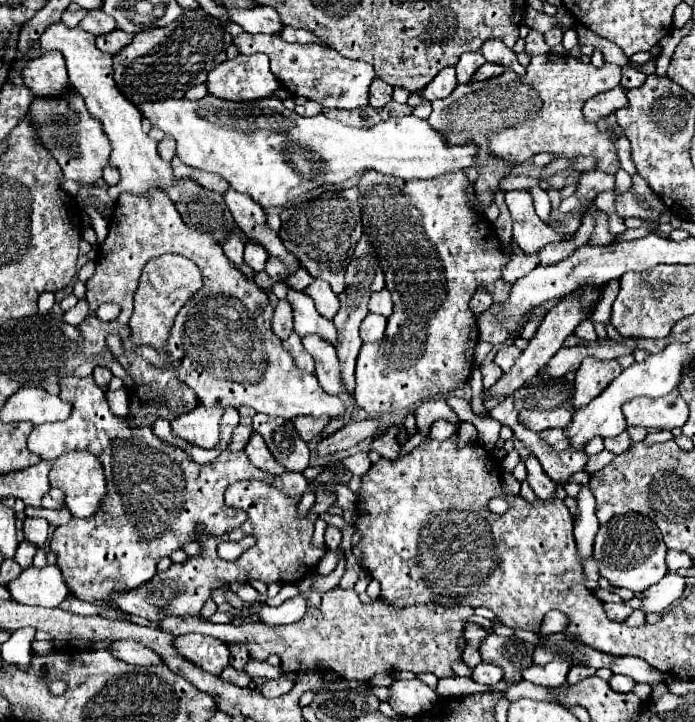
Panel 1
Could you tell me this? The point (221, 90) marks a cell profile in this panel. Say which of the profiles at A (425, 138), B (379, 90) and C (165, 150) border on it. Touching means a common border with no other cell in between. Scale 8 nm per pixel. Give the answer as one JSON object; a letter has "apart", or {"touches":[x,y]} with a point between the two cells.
{"A":{"touches":[239,101]},"B":"apart","C":"apart"}

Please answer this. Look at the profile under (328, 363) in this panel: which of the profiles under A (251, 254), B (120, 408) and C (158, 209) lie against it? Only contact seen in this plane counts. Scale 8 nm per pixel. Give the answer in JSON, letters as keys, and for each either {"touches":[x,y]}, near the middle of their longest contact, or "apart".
{"A":"apart","B":"apart","C":{"touches":[322,387]}}

